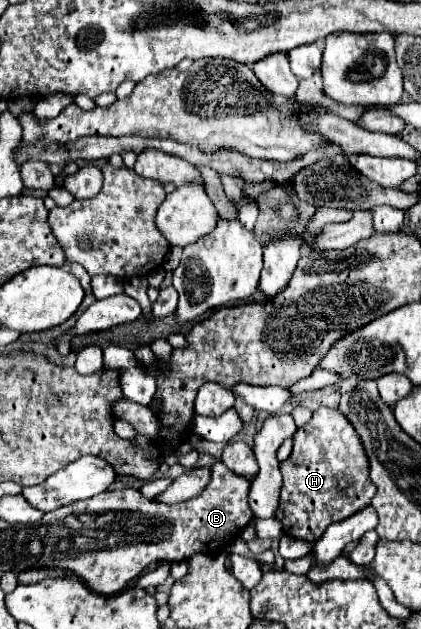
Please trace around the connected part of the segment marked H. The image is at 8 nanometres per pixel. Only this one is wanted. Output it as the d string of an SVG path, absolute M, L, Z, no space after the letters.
M318 408L310 422L294 434L294 450L288 460L280 462L284 478L280 506L276 518L284 526L284 534L308 542L316 542L332 522L340 522L366 508L376 492L368 478L368 460L350 422L342 412Z

